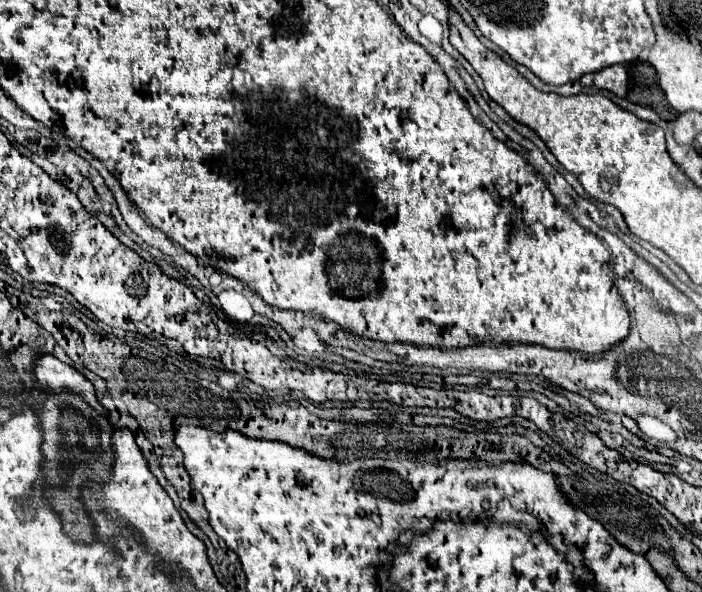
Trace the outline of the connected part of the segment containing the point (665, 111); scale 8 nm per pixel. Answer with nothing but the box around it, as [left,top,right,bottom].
[628,62,678,122]

